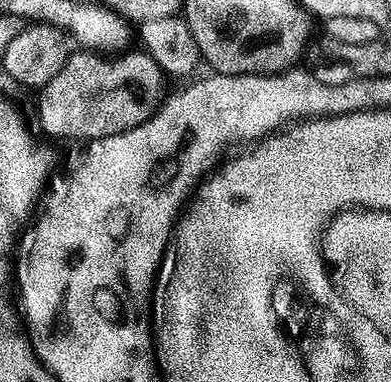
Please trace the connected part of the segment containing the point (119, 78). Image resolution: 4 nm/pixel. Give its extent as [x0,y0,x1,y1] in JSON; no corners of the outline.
[37,48,164,140]

